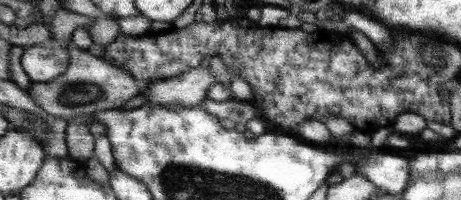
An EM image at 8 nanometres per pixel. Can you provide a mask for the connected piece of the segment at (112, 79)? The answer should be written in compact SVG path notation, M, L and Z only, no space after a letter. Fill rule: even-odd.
M72 37L69 39L67 49L71 57L69 68L52 81L30 82L26 91L32 101L52 117L69 120L77 115L121 108L128 99L140 93L143 86L124 67L116 67L101 57L82 51Z

